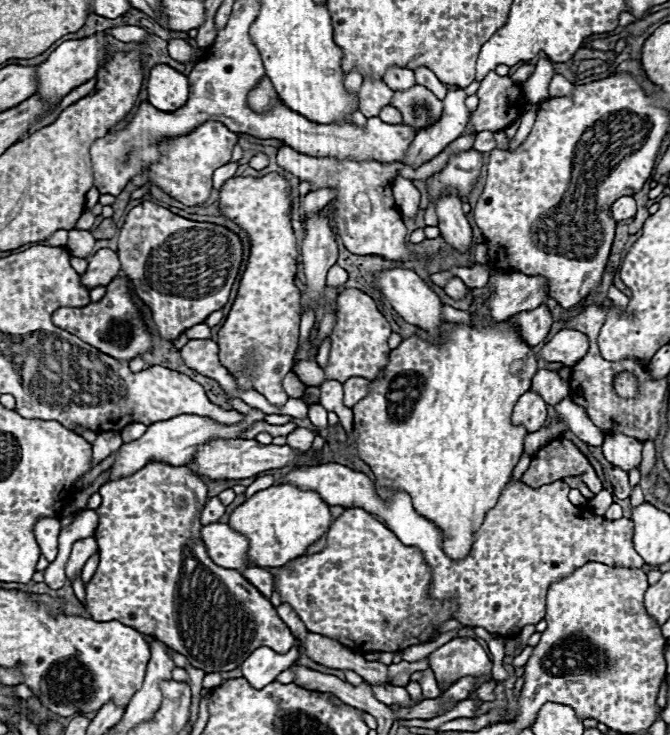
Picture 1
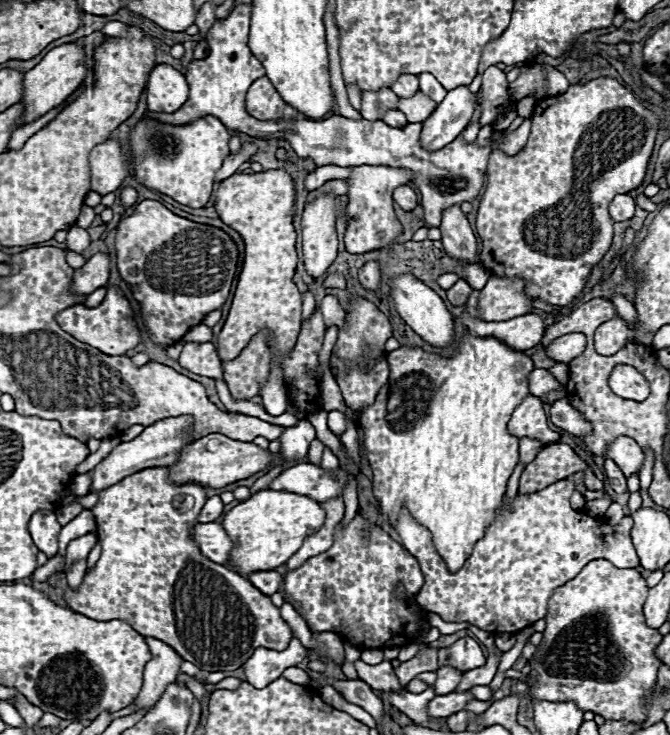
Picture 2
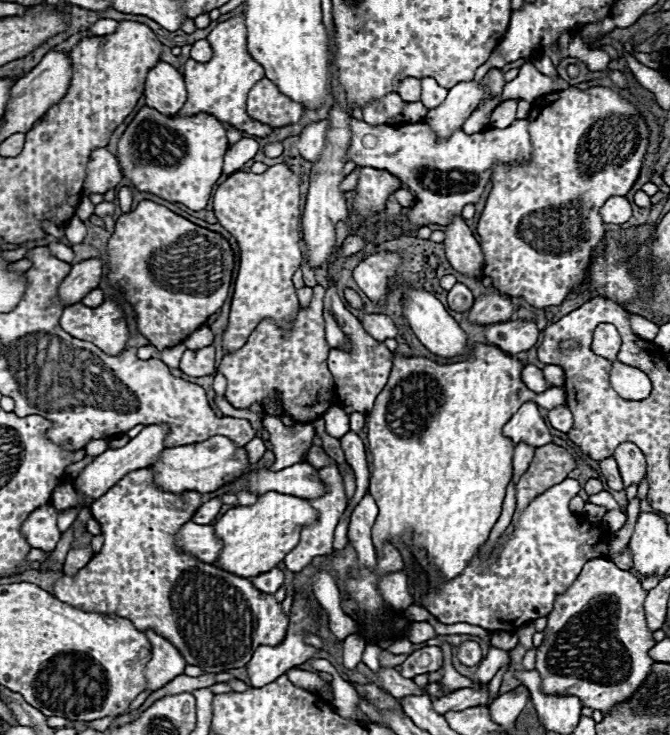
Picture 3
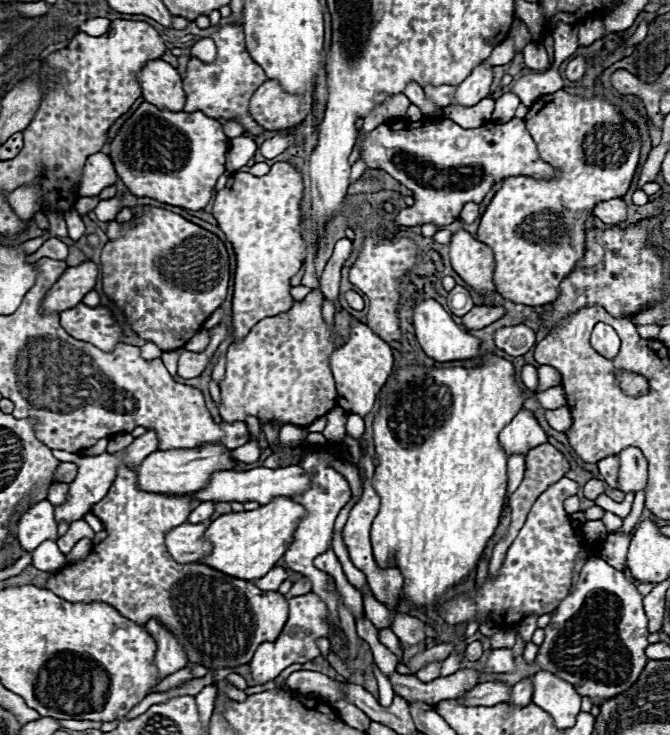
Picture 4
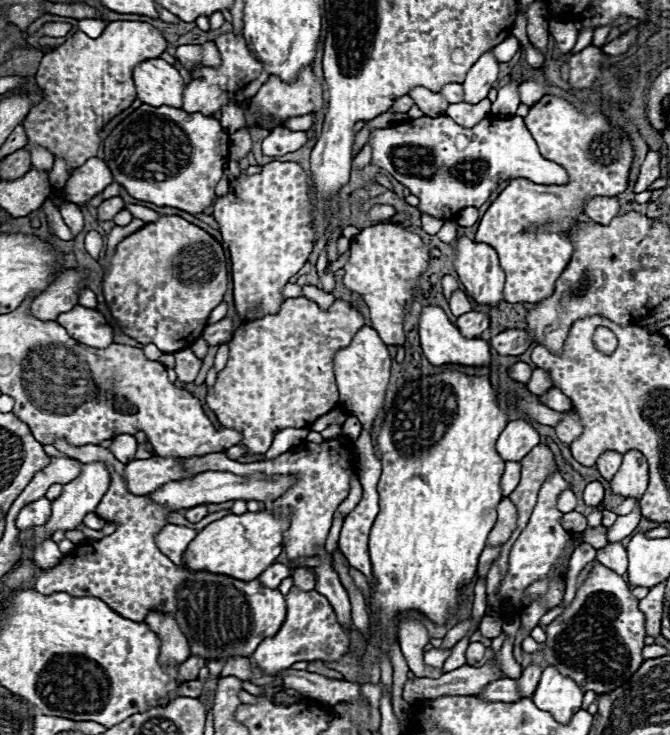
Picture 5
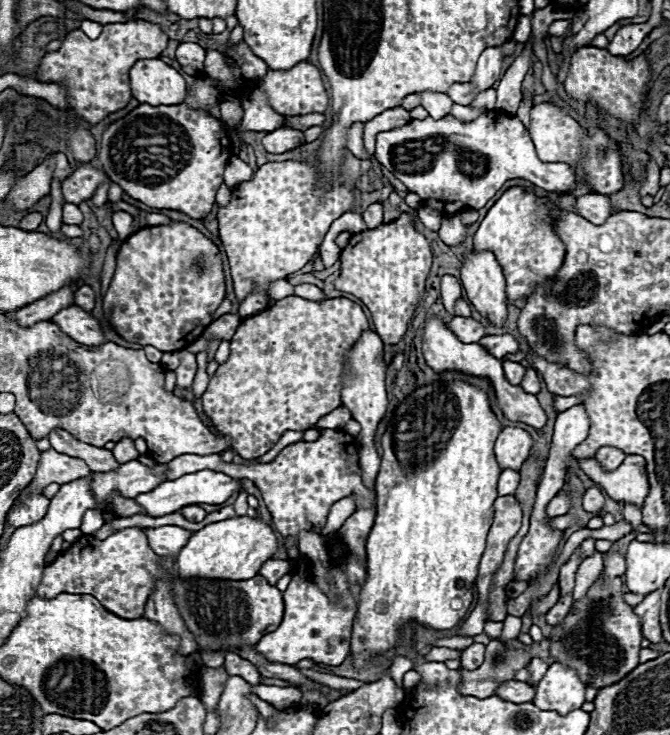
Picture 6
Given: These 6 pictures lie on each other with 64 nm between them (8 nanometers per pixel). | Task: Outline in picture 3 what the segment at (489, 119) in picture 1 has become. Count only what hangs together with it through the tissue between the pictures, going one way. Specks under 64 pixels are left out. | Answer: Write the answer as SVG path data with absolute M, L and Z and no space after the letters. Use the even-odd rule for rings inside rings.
M490 68L488 76L486 76L486 88L488 88L488 96L490 98L500 98L502 88L504 88L504 76L498 68Z

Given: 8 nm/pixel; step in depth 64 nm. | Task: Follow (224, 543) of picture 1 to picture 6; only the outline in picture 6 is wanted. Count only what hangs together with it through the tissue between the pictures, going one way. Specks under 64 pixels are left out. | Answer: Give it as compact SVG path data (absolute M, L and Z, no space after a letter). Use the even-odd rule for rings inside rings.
M160 526L160 528L150 528L146 530L146 538L150 548L160 554L160 556L172 556L176 558L176 552L188 542L188 536L192 532L178 528L178 526Z

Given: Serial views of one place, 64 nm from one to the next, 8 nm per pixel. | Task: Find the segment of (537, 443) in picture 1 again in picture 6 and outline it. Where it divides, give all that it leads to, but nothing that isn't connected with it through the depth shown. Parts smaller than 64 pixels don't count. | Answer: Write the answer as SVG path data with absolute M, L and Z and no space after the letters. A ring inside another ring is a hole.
M504 470L498 480L498 496L514 494L518 482L520 482L520 474L516 470Z

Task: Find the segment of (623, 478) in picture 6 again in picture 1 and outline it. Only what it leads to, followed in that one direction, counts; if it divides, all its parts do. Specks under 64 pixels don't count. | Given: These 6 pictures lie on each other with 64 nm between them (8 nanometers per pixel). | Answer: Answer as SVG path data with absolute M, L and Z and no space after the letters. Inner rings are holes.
M612 434L604 438L602 444L604 456L610 464L630 472L632 468L640 466L642 460L642 442L638 442L632 436L624 436L624 434Z

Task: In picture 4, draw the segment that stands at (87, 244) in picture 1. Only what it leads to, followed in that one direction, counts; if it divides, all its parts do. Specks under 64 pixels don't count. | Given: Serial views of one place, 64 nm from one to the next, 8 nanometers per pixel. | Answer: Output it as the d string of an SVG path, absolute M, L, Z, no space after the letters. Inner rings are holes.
M72 208L68 212L64 212L64 220L68 224L68 232L70 232L70 238L72 240L78 240L84 236L84 222L82 222L82 216Z

